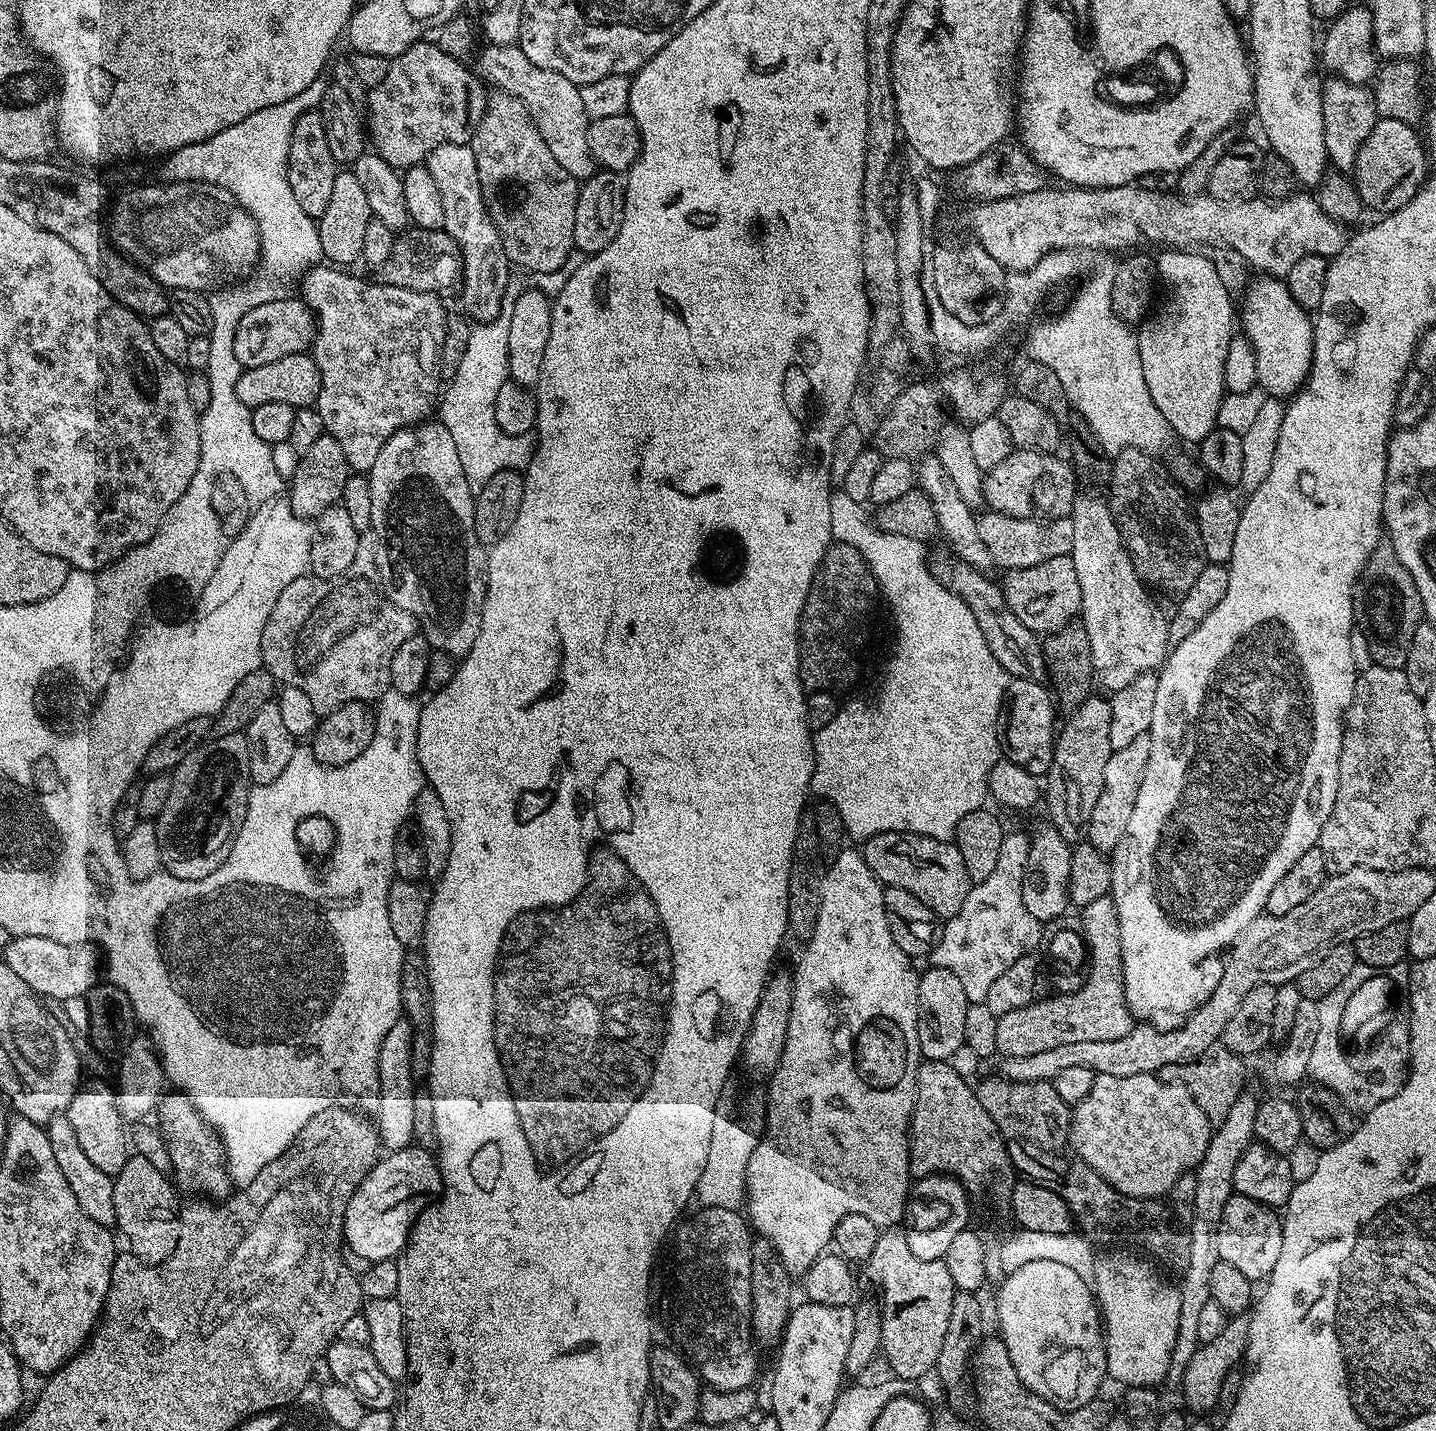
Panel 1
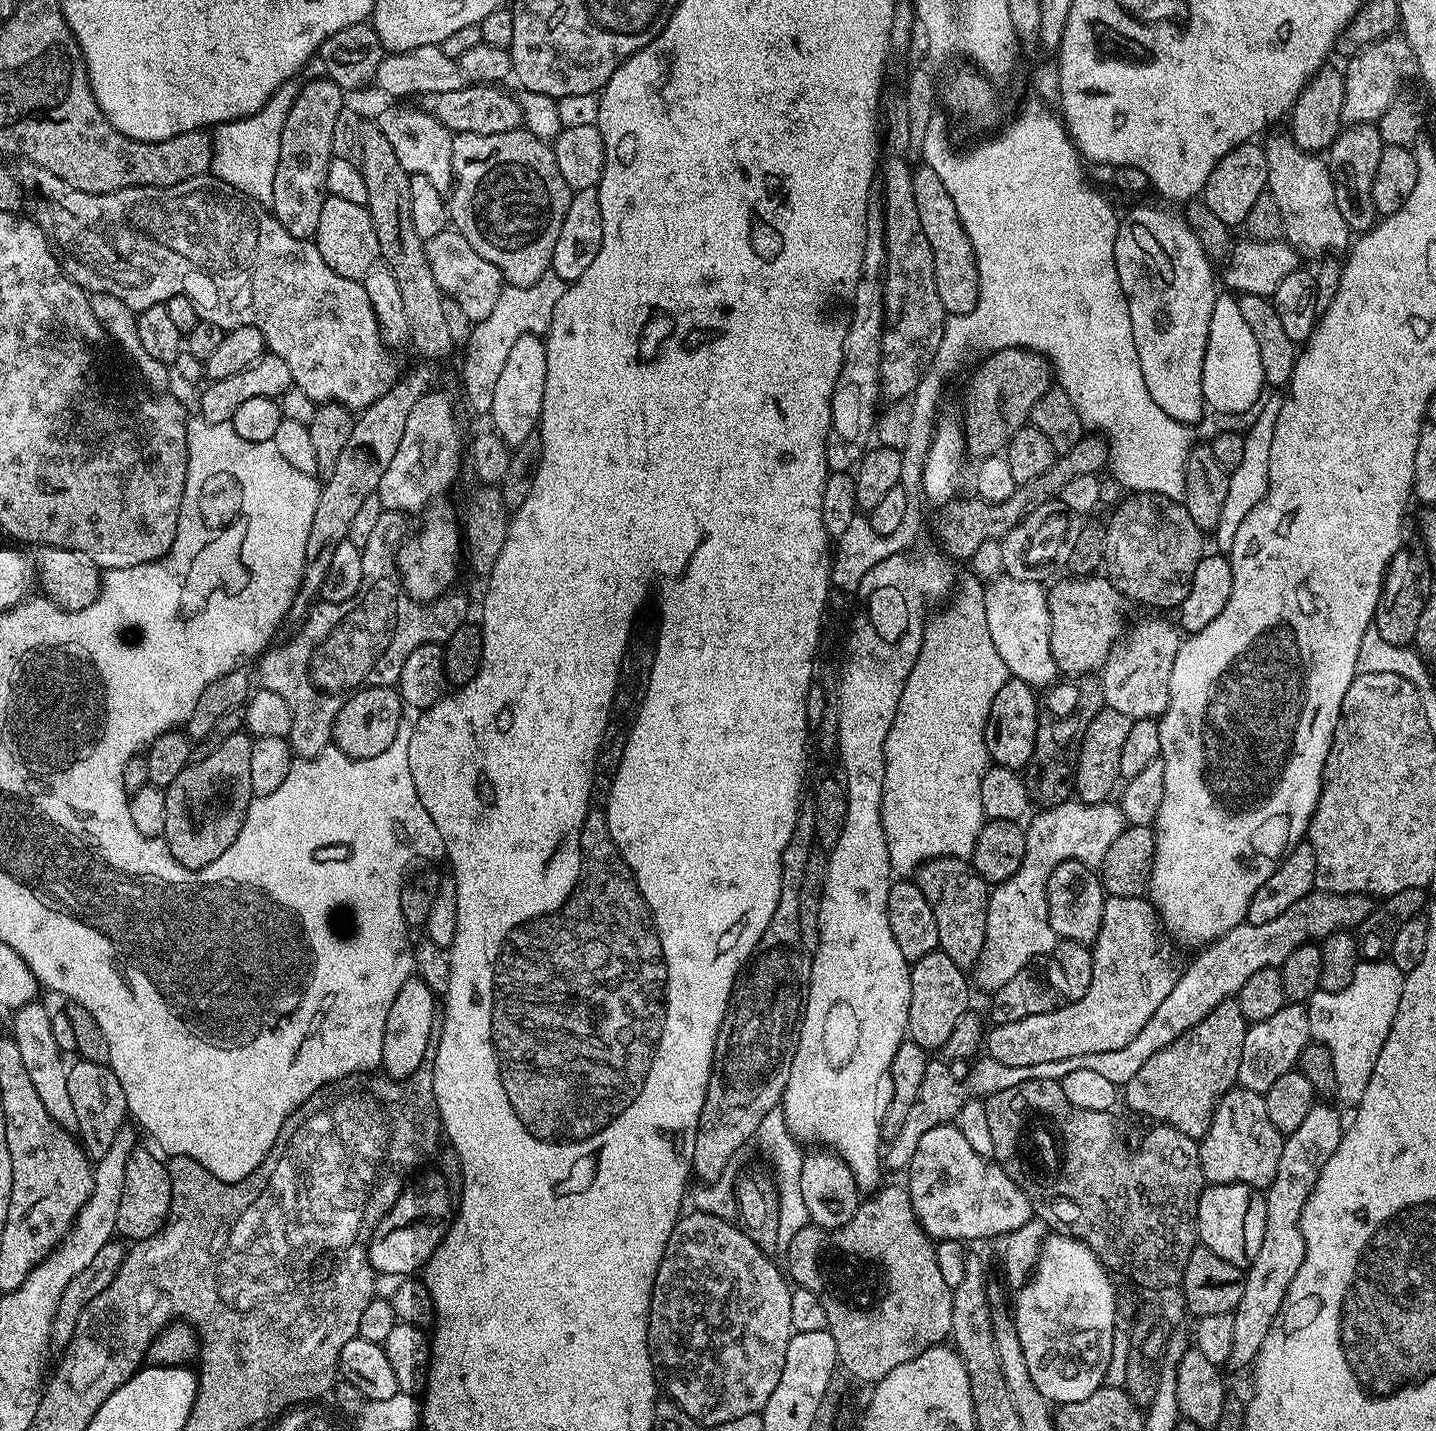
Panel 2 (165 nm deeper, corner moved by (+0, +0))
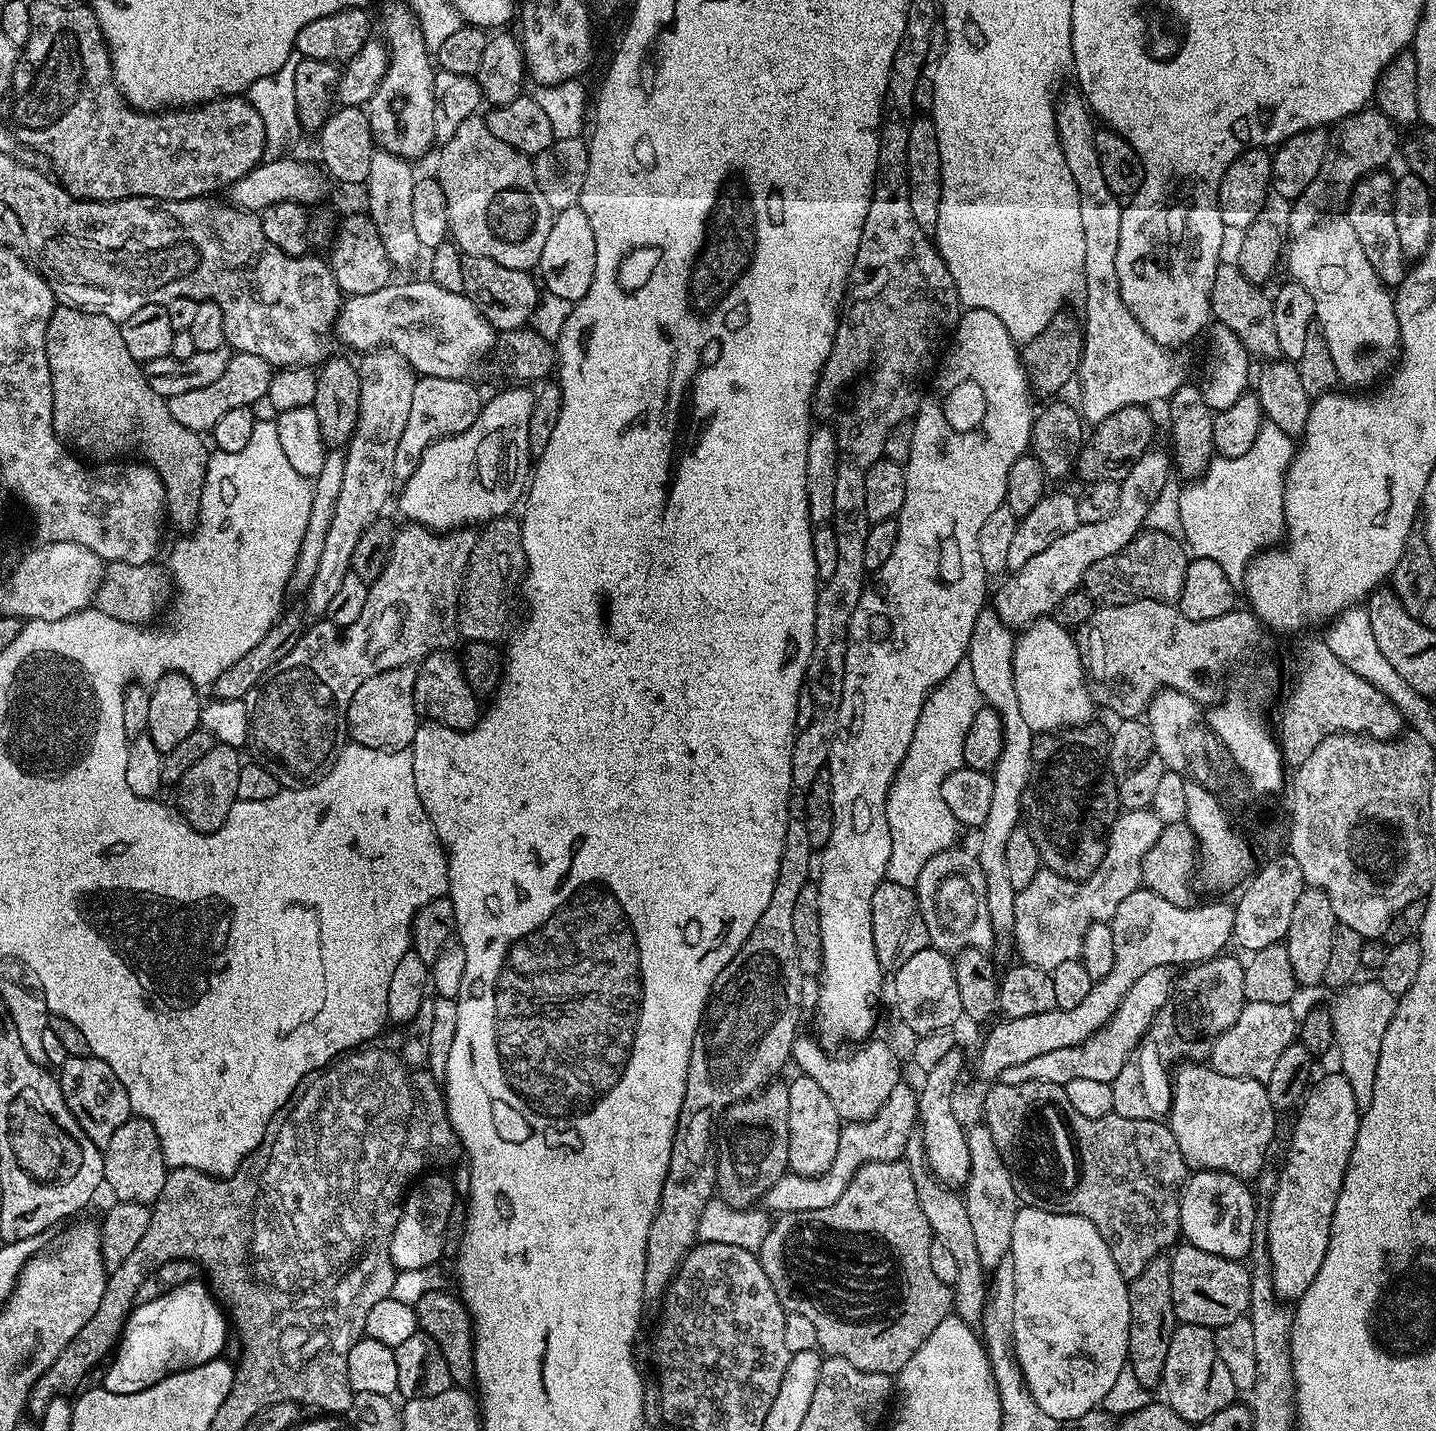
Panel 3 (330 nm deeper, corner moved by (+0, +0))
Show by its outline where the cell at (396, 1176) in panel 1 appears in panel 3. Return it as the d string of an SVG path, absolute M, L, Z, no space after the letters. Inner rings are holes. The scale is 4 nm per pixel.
M427 1176L417 1179L405 1195L398 1226L390 1242L390 1258L401 1272L418 1270L422 1266L437 1263L441 1259L440 1251L444 1248L444 1231L447 1230L448 1219L452 1216L456 1192L446 1177Z

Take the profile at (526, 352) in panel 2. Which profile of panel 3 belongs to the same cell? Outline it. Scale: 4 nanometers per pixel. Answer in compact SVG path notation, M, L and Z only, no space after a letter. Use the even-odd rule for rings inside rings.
M512 386L516 388L508 388L497 391L495 398L492 401L486 401L482 404L478 418L474 422L474 426L470 426L470 430L459 432L457 436L446 436L442 440L436 440L422 454L422 458L418 462L418 466L414 470L414 474L410 474L408 480L403 481L401 490L398 492L398 500L400 496L400 512L405 516L405 521L411 522L413 525L427 528L437 534L451 532L453 530L464 530L469 526L483 526L490 520L497 520L499 516L509 515L513 511L512 507L519 505L525 499L526 489L530 483L530 464L528 468L528 460L530 461L530 453L528 451L528 431L530 430L530 410L532 409L531 391L527 392L527 387Z

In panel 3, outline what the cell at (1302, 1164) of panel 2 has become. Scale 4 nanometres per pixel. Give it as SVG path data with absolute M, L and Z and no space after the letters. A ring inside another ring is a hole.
M1339 1070L1328 1072L1317 1079L1309 1087L1302 1103L1299 1105L1296 1126L1292 1130L1292 1142L1288 1146L1288 1154L1284 1158L1284 1166L1280 1170L1280 1178L1276 1182L1276 1190L1272 1201L1268 1204L1268 1261L1272 1267L1272 1289L1284 1302L1295 1302L1318 1278L1318 1270L1322 1270L1322 1258L1326 1258L1326 1250L1330 1246L1330 1226L1334 1218L1334 1206L1338 1202L1338 1194L1342 1190L1342 1182L1346 1178L1346 1166L1350 1162L1350 1154L1354 1150L1354 1138L1358 1134L1360 1113L1362 1109L1354 1102L1354 1089L1346 1082L1344 1073Z

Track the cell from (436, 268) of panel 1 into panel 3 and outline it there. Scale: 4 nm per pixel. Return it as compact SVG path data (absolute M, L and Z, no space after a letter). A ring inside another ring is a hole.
M462 255L461 262L464 295L492 323L497 333L525 327L535 317L542 292L528 272L510 270L510 266L498 266L498 262L490 262L490 258L477 256Z

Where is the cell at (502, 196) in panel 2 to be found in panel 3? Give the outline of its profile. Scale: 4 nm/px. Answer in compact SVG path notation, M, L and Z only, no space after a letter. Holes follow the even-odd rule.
M479 115L466 118L466 122L462 122L458 130L454 130L454 138L443 144L439 151L438 179L446 194L448 231L461 253L466 256L490 258L490 262L498 262L498 266L510 266L510 270L528 272L535 269L542 258L546 238L550 235L554 213L542 190L538 190L532 160L514 146L506 146L502 138L494 138L487 123Z

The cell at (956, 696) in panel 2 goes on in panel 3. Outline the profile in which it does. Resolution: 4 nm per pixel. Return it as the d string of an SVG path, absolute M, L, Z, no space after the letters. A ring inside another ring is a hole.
M965 662L959 664L930 693L922 706L922 714L918 714L918 726L914 726L910 750L906 750L906 758L902 758L898 766L886 802L886 822L890 826L887 879L898 882L898 886L915 886L926 862L959 841L956 839L962 833L962 826L954 814L950 814L946 798L942 798L942 782L964 764L968 727L974 722L981 707L974 670Z

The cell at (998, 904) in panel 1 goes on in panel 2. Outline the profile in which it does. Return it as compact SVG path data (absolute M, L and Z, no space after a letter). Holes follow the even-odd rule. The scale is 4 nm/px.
M1072 798L1053 808L1040 810L1030 820L1024 828L1026 858L1022 858L1018 874L995 885L988 897L986 942L974 966L974 984L975 987L977 984L980 988L988 988L989 993L1006 986L1014 974L1025 971L1031 965L1028 964L1031 960L1039 956L1051 957L1057 951L1058 937L1048 921L1046 902L1046 886L1052 871L1067 860L1082 860L1089 868L1099 869L1106 858L1106 850L1114 846L1114 840L1126 827L1124 815L1115 803L1081 804Z

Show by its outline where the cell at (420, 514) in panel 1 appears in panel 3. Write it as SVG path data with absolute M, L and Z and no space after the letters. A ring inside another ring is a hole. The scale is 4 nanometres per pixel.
M420 376L414 386L414 398L410 401L410 418L406 418L406 430L402 430L398 451L394 453L396 480L403 482L410 478L410 474L414 474L422 454L433 442L470 430L470 426L474 426L478 418L481 407L477 385L471 379Z

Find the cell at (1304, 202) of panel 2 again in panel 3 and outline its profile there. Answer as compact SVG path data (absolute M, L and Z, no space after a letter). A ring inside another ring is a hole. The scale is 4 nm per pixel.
M1336 218L1321 219L1310 230L1299 233L1293 239L1296 241L1287 245L1286 264L1288 260L1289 277L1306 286L1310 298L1314 298L1315 323L1326 338L1339 383L1349 384L1344 386L1352 390L1364 390L1384 371L1387 373L1401 353L1396 302L1374 274L1374 266L1366 259L1347 218L1332 219Z

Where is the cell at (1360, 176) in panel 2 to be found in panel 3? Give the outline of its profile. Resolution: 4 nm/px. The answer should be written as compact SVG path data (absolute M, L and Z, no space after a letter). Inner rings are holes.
M1377 170L1369 176L1363 176L1352 187L1352 196L1346 205L1346 218L1358 238L1358 243L1362 245L1370 266L1374 266L1374 274L1378 274L1380 283L1385 286L1399 285L1406 275L1406 257L1402 242L1398 242L1398 229L1394 222L1395 189L1394 176L1388 170Z

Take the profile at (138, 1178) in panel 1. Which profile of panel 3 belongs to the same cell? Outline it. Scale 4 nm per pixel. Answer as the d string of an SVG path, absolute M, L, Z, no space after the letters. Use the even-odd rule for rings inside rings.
M135 1114L129 1116L122 1126L118 1126L118 1130L114 1130L114 1138L110 1138L102 1151L104 1184L116 1195L117 1201L151 1205L158 1194L162 1194L170 1169L162 1154L158 1130L154 1130L149 1120Z

